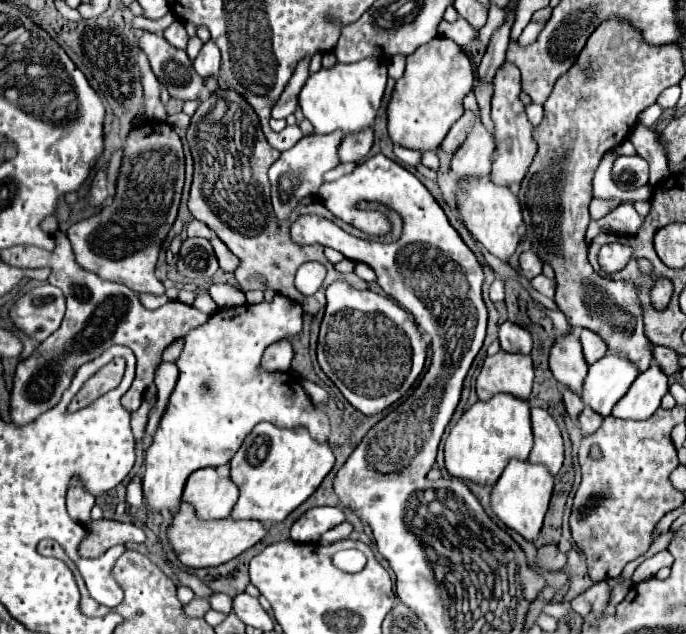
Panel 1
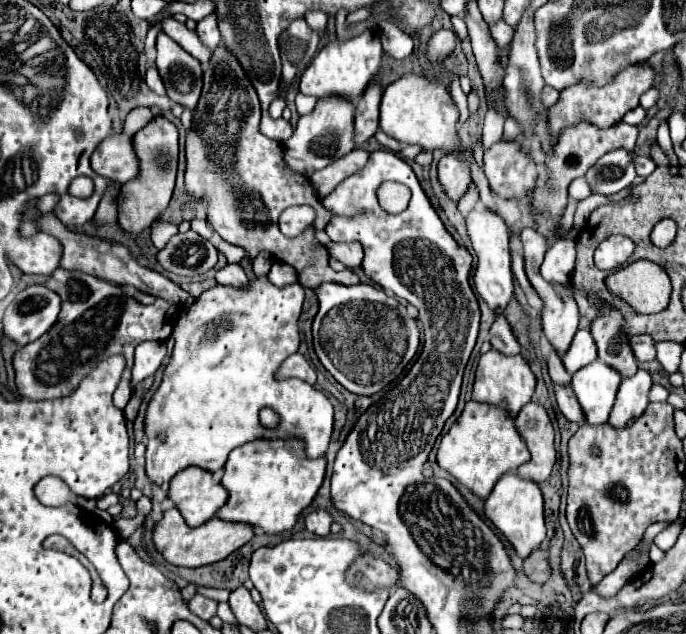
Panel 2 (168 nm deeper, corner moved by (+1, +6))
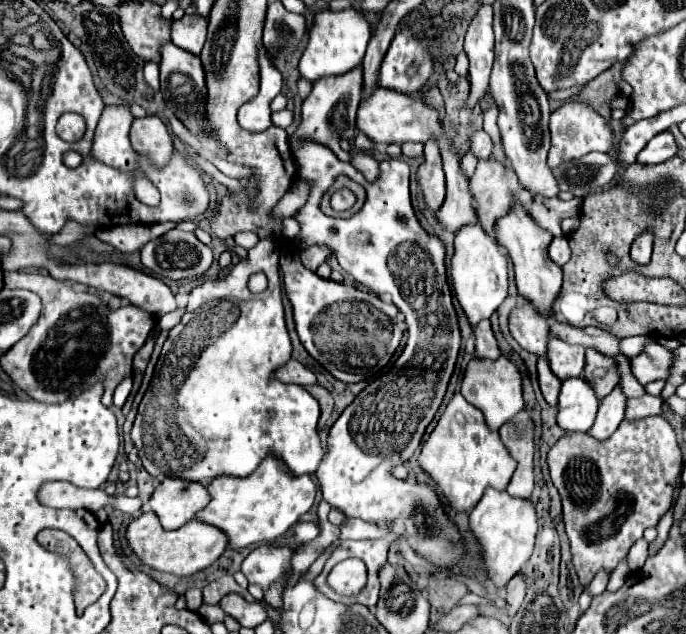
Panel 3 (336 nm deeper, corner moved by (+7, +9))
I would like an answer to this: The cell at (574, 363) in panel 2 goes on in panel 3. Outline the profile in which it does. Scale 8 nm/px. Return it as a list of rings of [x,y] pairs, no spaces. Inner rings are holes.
[[[551,337],[547,359],[551,365],[551,371],[563,381],[569,377],[579,377],[585,367],[585,347],[563,343],[563,339]]]

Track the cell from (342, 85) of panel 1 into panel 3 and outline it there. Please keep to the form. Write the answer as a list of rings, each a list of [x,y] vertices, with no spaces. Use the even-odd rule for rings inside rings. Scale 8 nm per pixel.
[[[343,9],[343,11],[321,11],[315,15],[313,27],[309,31],[309,43],[307,49],[303,51],[303,57],[299,61],[299,71],[301,77],[307,81],[315,83],[321,77],[331,77],[331,75],[343,75],[347,71],[353,71],[355,67],[361,65],[365,49],[371,41],[371,27],[363,13],[355,9]]]

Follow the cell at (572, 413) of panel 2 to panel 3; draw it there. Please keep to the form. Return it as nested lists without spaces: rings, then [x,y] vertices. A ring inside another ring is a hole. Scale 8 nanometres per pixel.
[[[539,359],[537,371],[539,371],[539,387],[541,387],[541,393],[543,393],[545,401],[547,401],[551,407],[557,407],[561,381],[555,379],[555,375],[551,375],[551,367],[547,367],[547,359]]]

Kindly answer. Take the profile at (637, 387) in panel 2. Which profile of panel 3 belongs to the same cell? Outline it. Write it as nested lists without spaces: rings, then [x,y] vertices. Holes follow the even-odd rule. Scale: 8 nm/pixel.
[[[615,387],[615,391],[611,391],[607,397],[601,399],[595,425],[589,429],[589,433],[599,441],[607,439],[625,419],[625,405],[627,405],[627,397],[623,395],[621,387]]]

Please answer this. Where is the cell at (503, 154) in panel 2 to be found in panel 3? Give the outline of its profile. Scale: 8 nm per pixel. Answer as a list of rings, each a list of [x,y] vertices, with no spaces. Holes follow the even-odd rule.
[[[489,157],[489,159],[481,159],[477,163],[477,169],[471,177],[471,193],[475,197],[475,203],[477,203],[477,211],[479,211],[479,221],[481,225],[491,231],[495,227],[495,221],[503,215],[507,215],[507,211],[515,205],[515,203],[521,203],[526,209],[531,207],[531,193],[519,183],[517,175],[513,169],[509,169],[507,165],[503,165],[501,161]]]

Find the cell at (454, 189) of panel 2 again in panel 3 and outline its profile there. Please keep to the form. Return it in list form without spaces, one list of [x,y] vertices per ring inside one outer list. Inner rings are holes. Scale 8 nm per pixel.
[[[425,151],[425,153],[437,153],[437,155],[425,155],[427,161],[421,165],[419,185],[427,205],[433,211],[437,211],[445,201],[445,175],[441,171],[441,155],[439,151]]]

